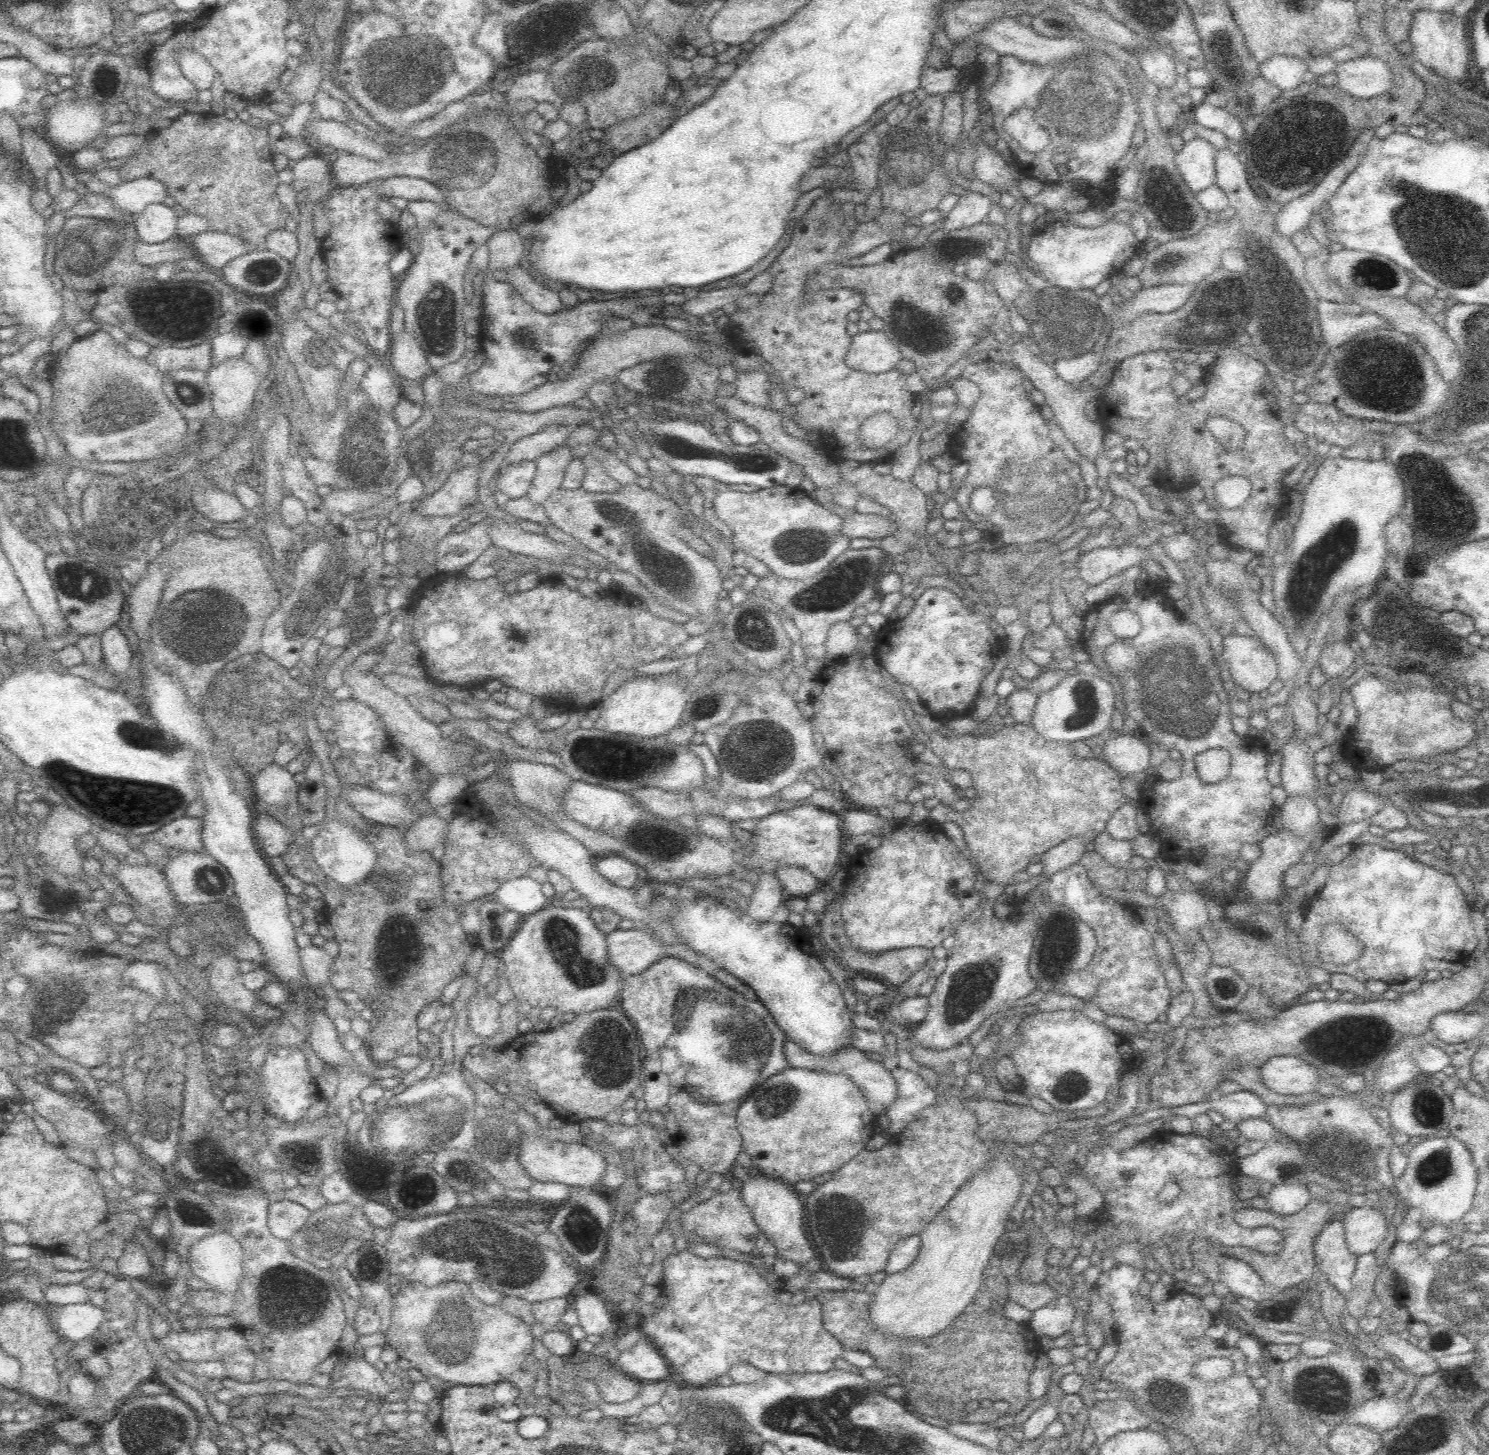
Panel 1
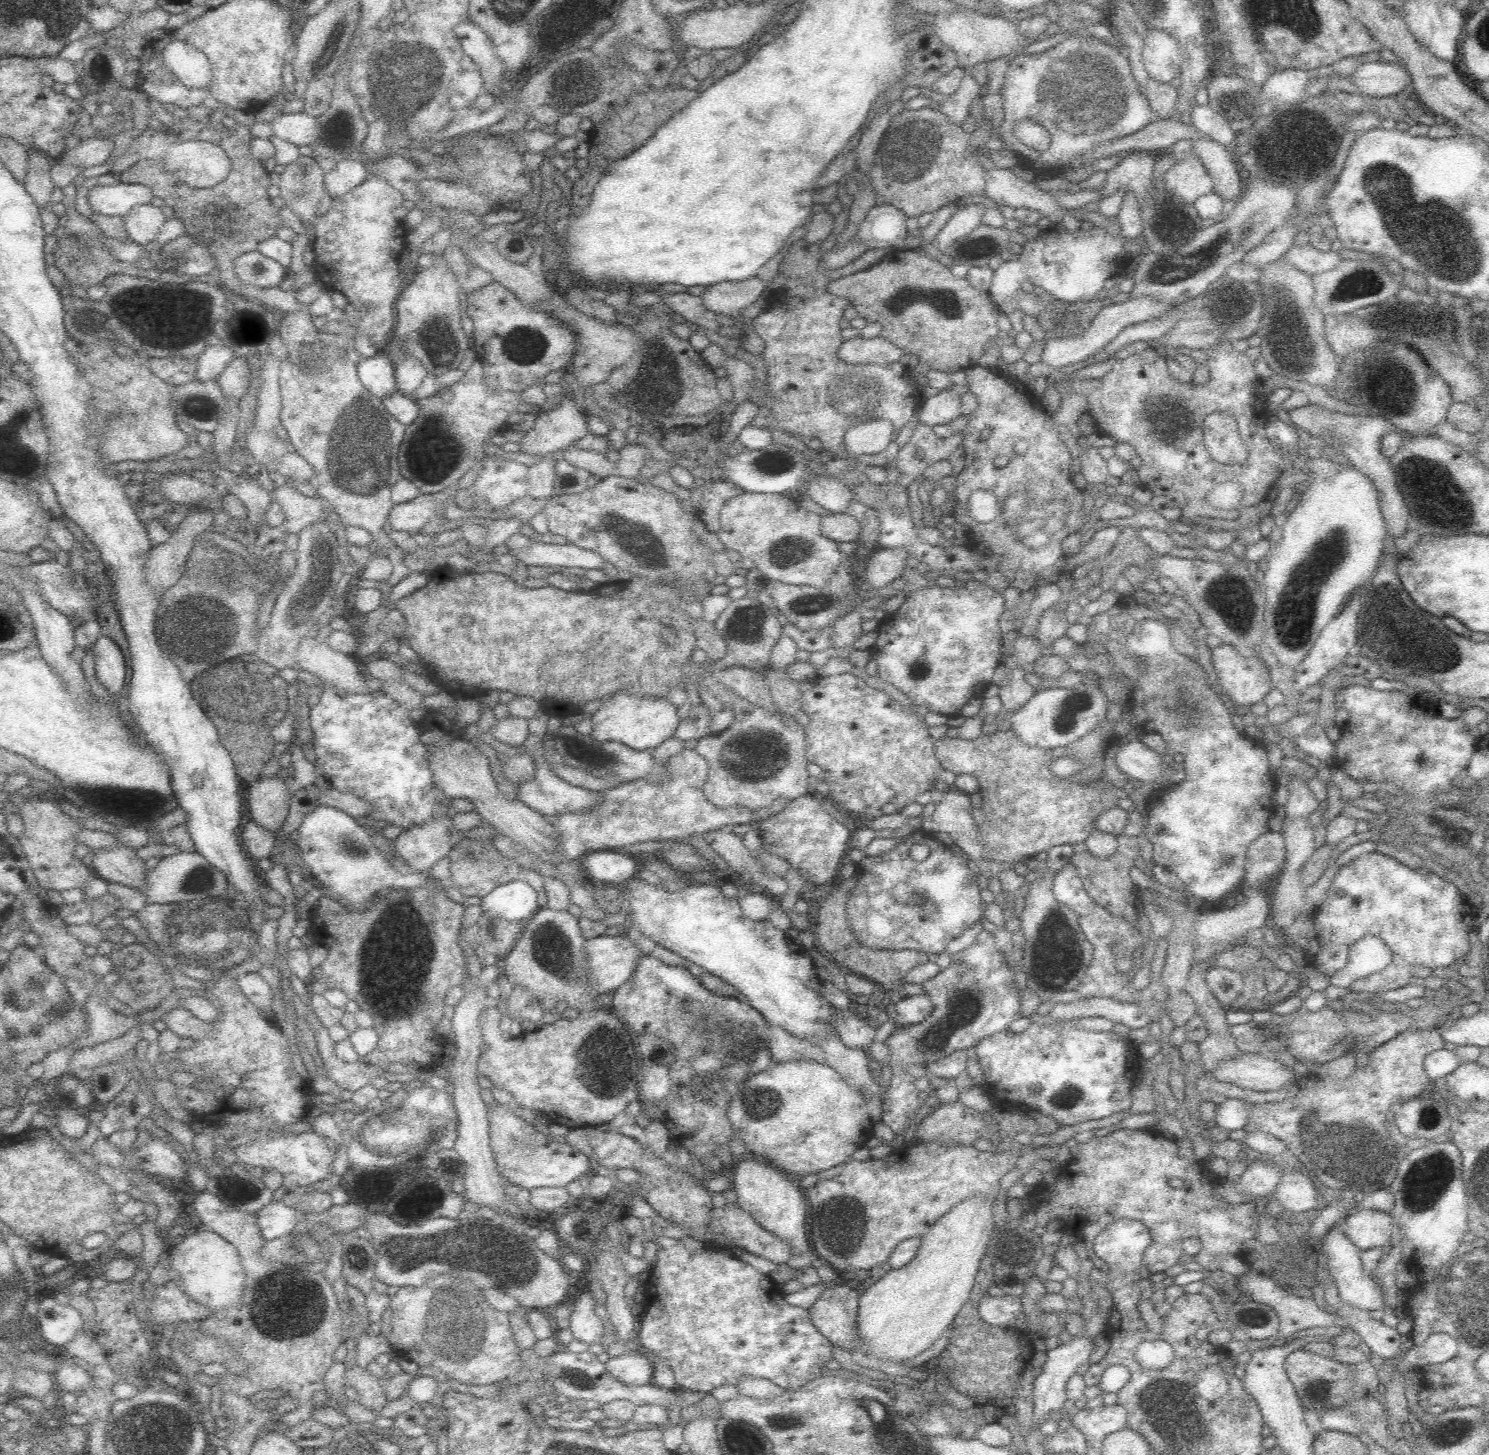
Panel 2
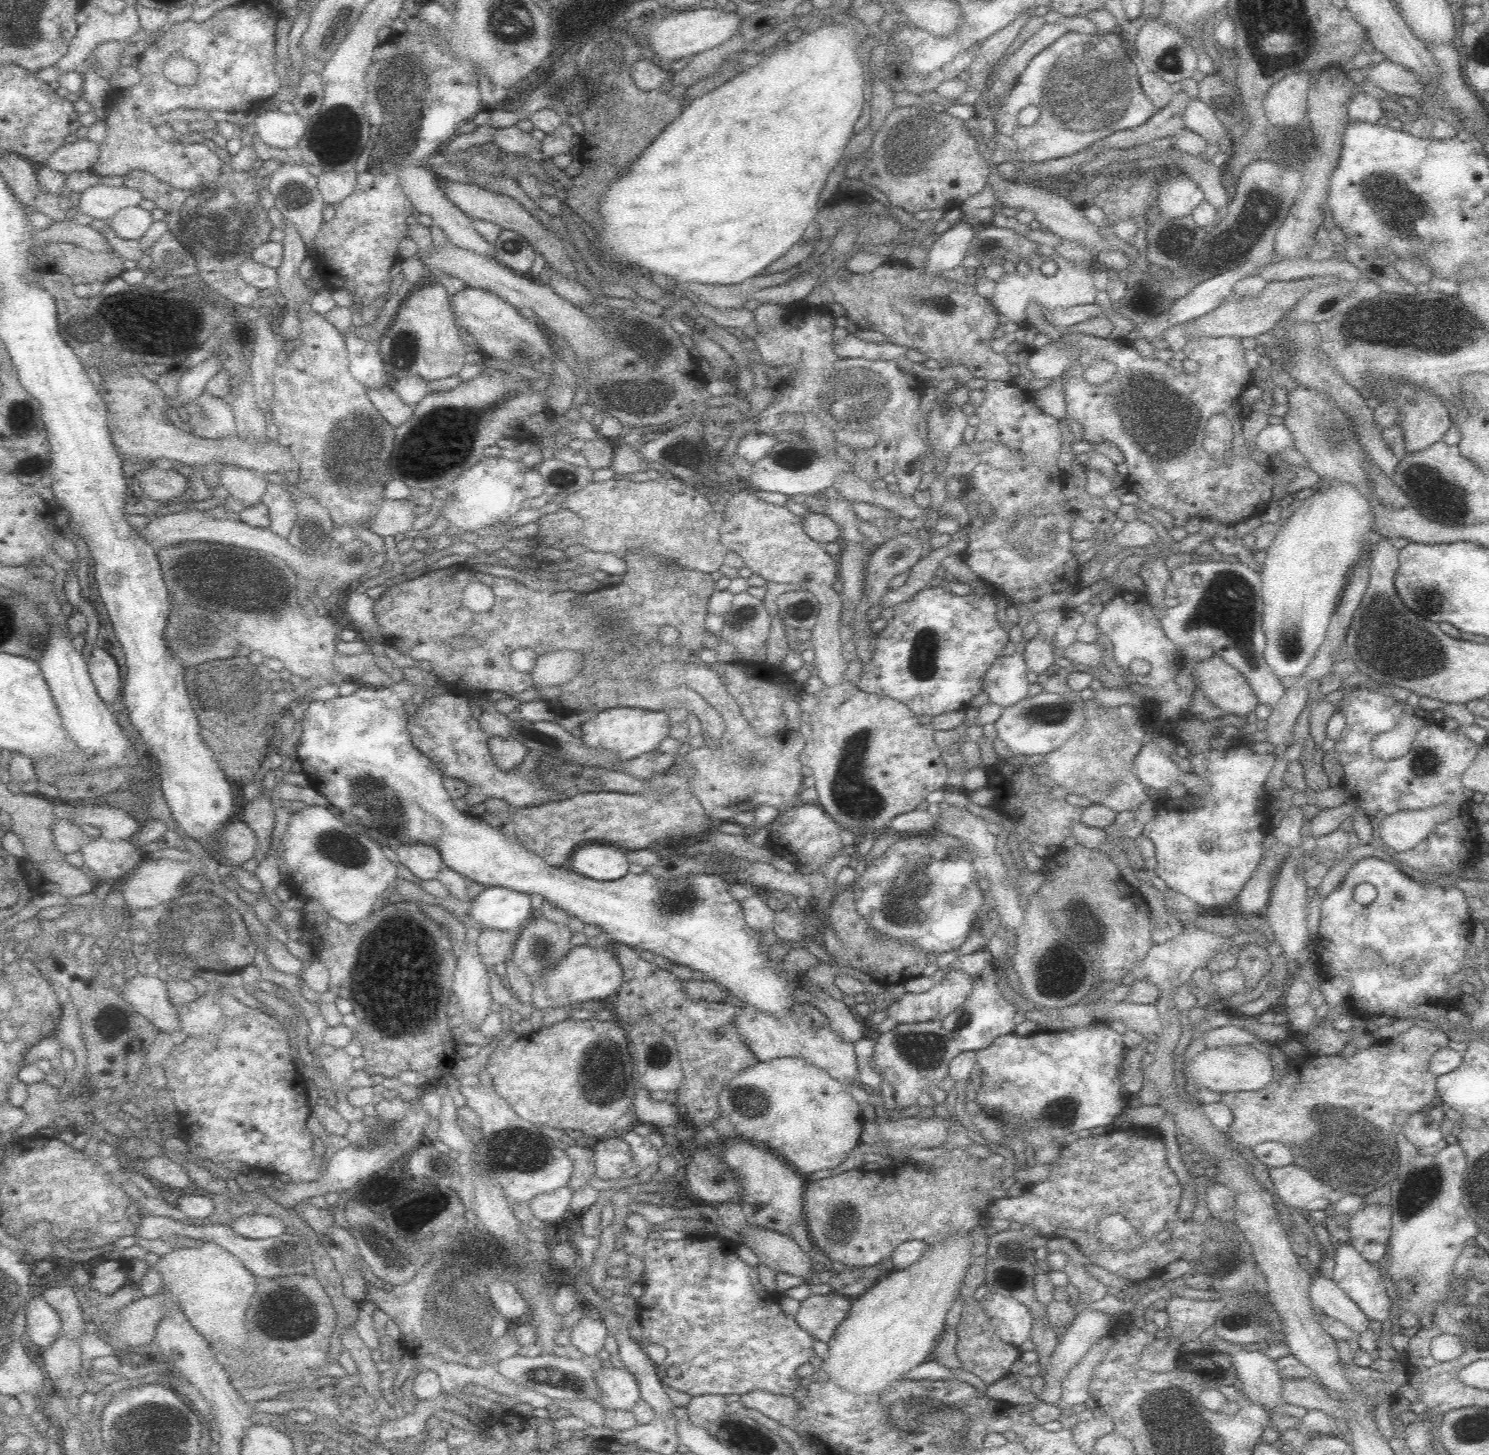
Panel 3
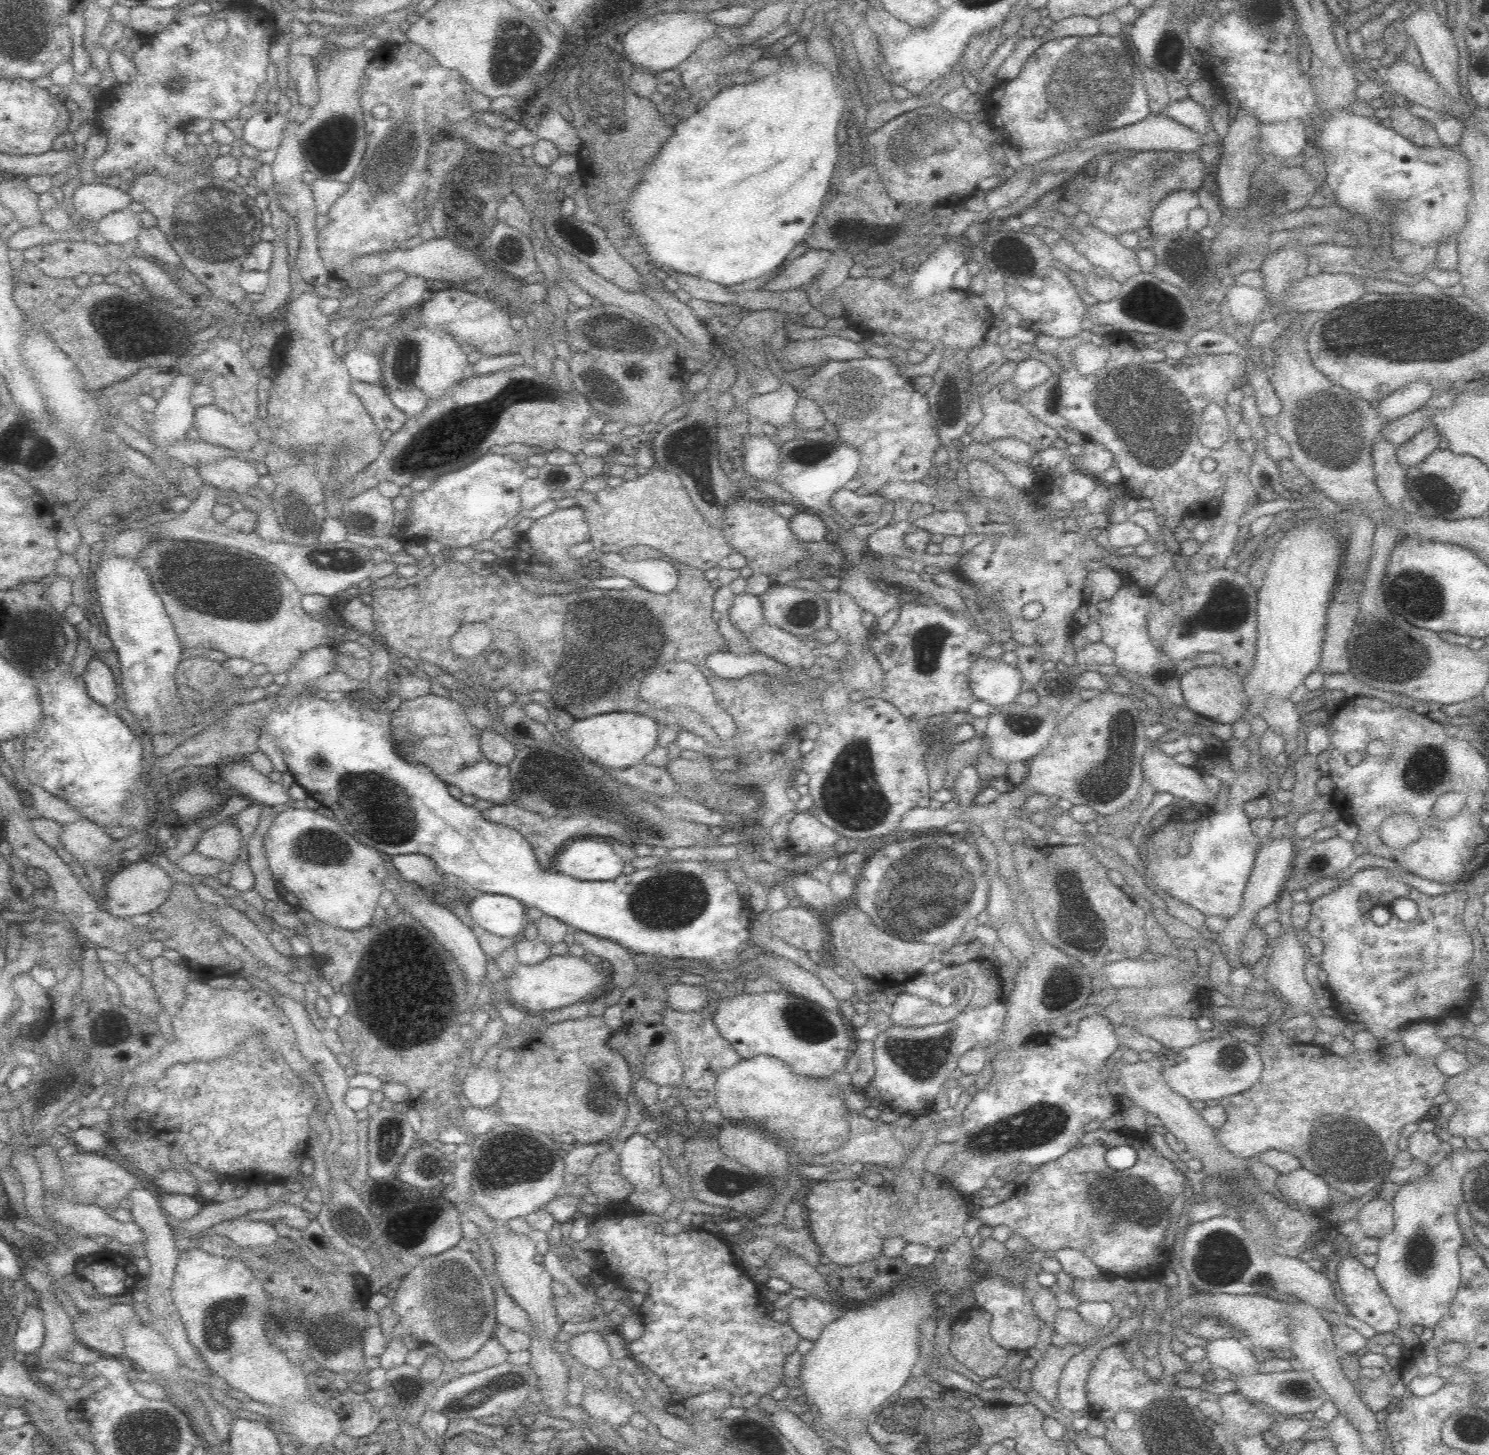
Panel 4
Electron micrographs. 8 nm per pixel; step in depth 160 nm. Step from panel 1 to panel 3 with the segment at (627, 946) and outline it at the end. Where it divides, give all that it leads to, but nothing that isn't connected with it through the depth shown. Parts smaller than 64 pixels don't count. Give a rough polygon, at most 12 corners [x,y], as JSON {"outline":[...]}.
{"outline":[[577,945],[538,980],[531,1003],[602,1002],[622,985],[612,945]]}

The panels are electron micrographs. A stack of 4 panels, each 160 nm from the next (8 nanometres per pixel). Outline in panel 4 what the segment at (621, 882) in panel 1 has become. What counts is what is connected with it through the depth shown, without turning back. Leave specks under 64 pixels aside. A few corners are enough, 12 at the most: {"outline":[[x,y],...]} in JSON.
{"outline":[[576,840],[558,872],[609,881],[625,865],[608,842]]}

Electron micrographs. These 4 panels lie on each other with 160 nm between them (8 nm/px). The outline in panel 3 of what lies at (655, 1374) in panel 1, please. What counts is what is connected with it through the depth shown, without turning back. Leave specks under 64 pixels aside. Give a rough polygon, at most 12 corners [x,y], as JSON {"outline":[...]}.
{"outline":[[626,1367],[594,1371],[598,1404],[632,1410],[641,1398]]}

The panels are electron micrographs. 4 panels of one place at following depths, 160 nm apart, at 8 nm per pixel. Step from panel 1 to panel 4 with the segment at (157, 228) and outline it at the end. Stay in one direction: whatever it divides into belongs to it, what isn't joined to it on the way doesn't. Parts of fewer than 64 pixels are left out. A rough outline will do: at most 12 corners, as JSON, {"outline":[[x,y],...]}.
{"outline":[[130,207],[97,222],[104,243],[122,245],[144,227]]}

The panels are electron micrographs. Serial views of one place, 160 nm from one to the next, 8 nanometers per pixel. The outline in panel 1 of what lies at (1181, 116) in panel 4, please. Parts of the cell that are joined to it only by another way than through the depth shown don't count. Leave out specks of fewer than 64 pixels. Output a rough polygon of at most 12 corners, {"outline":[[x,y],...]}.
{"outline":[[1203,101],[1194,112],[1199,126],[1242,143],[1243,122]]}

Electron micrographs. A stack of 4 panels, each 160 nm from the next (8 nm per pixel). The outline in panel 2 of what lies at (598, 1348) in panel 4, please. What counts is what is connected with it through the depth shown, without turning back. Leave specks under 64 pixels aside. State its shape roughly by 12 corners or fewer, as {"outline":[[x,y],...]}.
{"outline":[[590,1291],[576,1298],[569,1327],[589,1346],[608,1335]]}

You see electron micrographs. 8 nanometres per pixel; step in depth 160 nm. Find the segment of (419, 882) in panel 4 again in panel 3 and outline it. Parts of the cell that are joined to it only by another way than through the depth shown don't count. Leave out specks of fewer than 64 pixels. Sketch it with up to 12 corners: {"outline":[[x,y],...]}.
{"outline":[[436,845],[394,850],[420,880],[436,879],[443,861]]}

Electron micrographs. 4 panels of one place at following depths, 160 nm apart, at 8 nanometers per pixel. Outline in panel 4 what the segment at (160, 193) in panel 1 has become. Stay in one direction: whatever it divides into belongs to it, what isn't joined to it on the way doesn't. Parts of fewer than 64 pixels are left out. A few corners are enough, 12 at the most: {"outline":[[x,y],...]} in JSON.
{"outline":[[94,180],[73,192],[70,207],[100,221],[133,203],[126,187]]}

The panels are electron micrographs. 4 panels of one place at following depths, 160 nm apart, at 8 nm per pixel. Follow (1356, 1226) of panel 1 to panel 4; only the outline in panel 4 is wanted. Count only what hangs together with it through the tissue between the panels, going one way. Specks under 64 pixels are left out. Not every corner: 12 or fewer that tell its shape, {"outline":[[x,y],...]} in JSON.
{"outline":[[1376,1197],[1356,1217],[1367,1237],[1393,1230],[1393,1203]]}

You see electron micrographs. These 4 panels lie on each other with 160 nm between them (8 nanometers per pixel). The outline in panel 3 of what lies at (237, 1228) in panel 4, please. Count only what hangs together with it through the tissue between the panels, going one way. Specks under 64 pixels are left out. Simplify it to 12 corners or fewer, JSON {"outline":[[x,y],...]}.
{"outline":[[242,1215],[230,1223],[241,1237],[263,1239],[290,1227],[274,1215]]}

